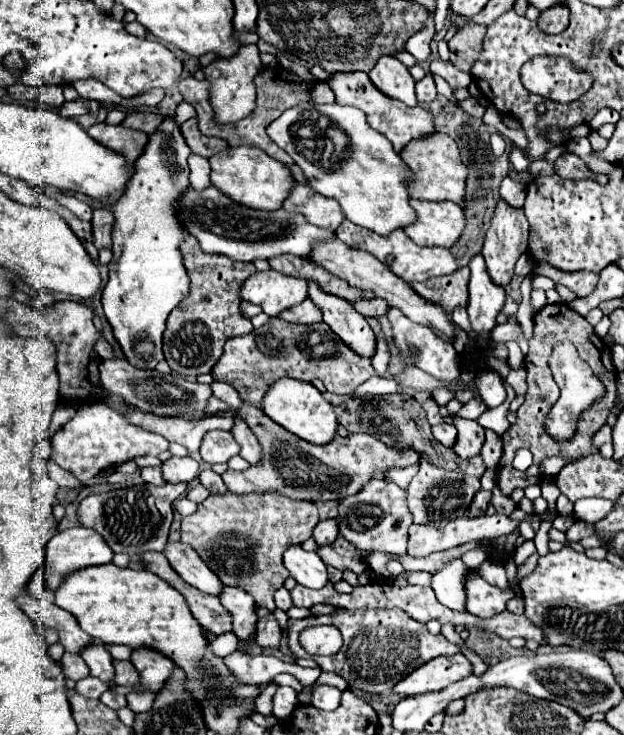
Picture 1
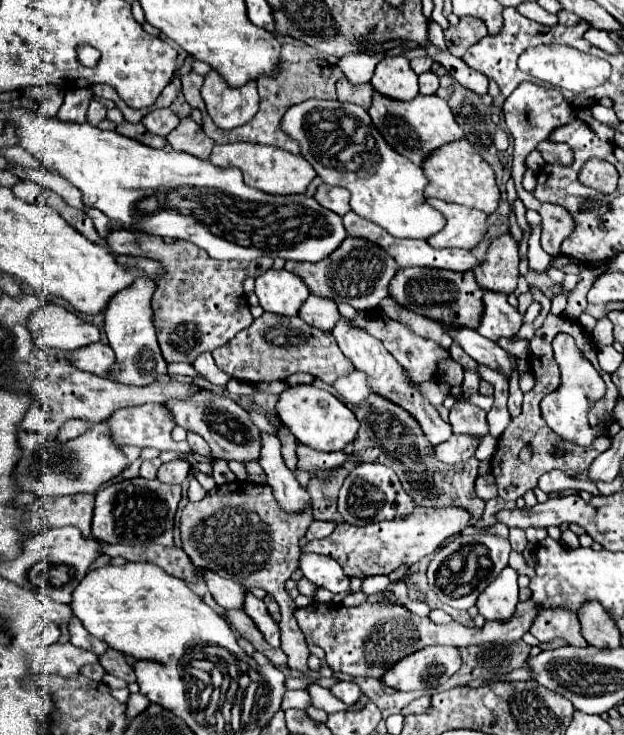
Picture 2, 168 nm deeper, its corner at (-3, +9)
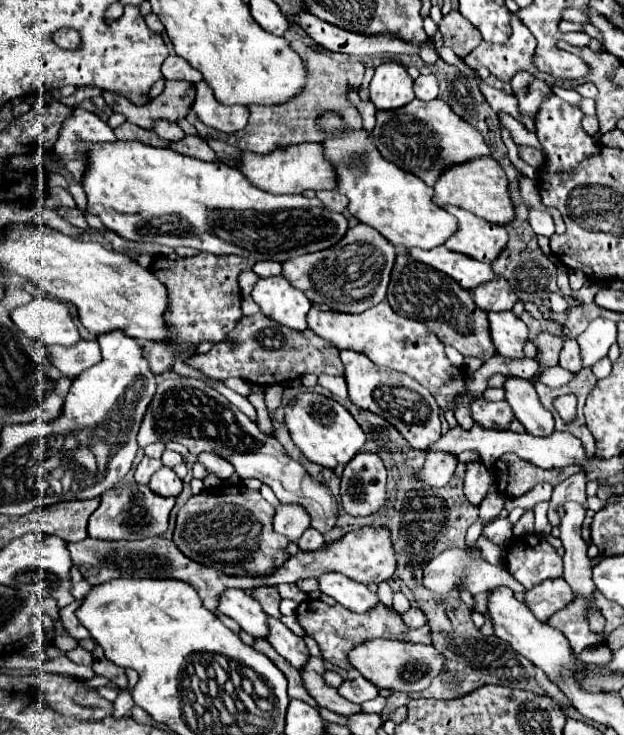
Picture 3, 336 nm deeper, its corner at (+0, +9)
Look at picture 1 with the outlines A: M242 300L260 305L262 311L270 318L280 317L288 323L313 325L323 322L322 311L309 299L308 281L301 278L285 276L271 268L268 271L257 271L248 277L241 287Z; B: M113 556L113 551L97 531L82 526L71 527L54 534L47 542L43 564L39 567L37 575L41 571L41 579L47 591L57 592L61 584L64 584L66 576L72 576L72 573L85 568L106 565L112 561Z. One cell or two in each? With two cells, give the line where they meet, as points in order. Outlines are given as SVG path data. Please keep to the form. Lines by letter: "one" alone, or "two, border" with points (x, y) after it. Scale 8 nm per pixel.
A: two, border (308, 298), (305, 298), (295, 306), (281, 311), (277, 315)
B: one

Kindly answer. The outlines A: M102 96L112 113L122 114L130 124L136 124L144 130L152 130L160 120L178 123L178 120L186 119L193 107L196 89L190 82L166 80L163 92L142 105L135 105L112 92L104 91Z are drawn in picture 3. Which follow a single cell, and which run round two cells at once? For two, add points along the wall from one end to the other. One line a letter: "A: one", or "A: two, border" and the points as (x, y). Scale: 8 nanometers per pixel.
A: one

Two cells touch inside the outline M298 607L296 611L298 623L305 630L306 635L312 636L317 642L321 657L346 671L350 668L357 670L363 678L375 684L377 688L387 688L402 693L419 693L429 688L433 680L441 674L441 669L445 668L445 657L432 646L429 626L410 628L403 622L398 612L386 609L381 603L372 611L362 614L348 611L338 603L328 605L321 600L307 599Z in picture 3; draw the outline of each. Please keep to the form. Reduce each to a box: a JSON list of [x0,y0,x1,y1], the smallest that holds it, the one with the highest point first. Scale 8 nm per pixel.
[[296,599,432,671],[348,638,445,693]]

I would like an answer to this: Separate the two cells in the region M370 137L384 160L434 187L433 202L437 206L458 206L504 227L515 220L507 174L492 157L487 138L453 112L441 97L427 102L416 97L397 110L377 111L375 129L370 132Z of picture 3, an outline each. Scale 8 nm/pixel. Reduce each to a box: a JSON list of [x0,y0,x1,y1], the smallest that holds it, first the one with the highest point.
[[370,97,492,187],[433,157,516,227]]

